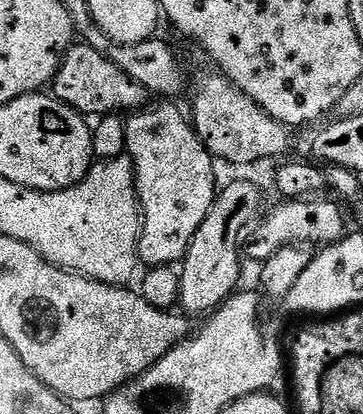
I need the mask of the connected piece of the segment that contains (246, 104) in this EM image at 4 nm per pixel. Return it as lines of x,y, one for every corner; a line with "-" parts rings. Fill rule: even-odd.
212,70
209,76
198,77
196,85
192,88
190,123
195,128
200,141
206,146
208,153
217,161
225,160
228,164
256,164
259,160
272,160
275,156
287,157
288,147
292,144
293,133
288,125
280,124
267,112
263,112
246,93
238,90
236,84
231,84
216,70

